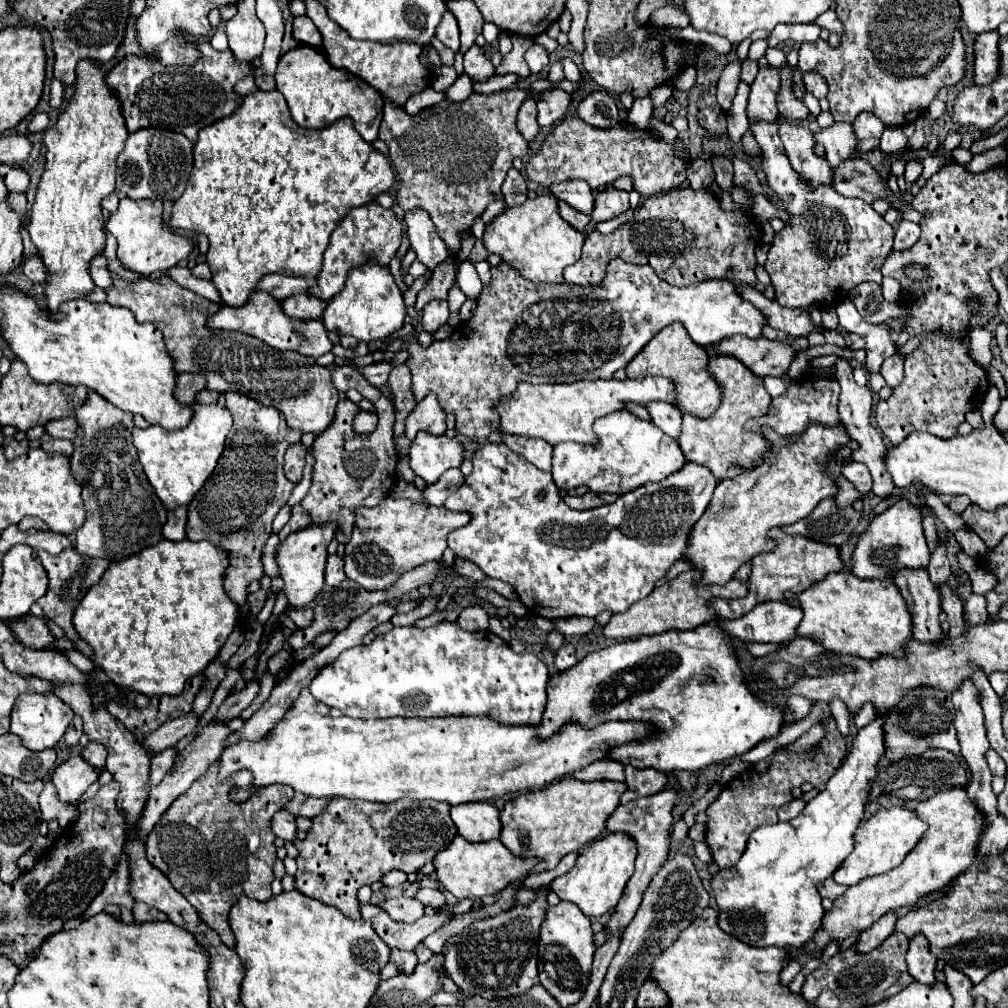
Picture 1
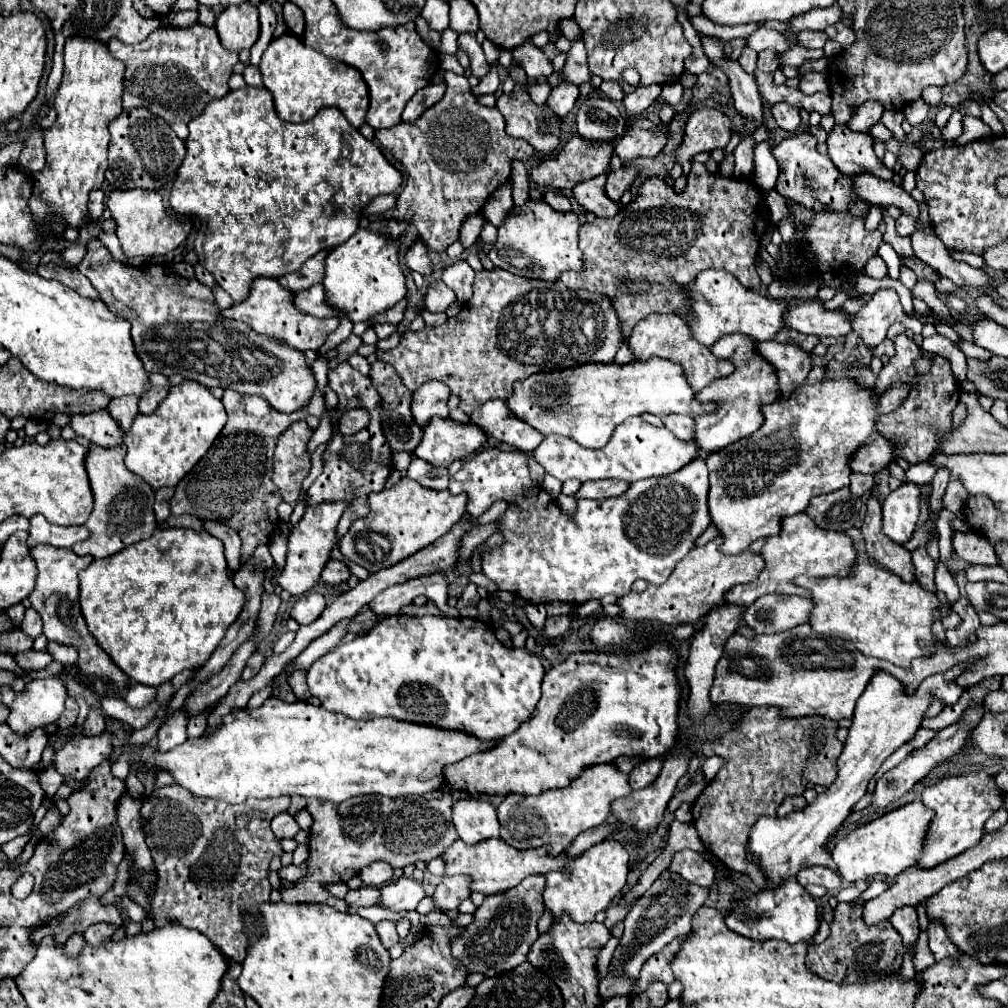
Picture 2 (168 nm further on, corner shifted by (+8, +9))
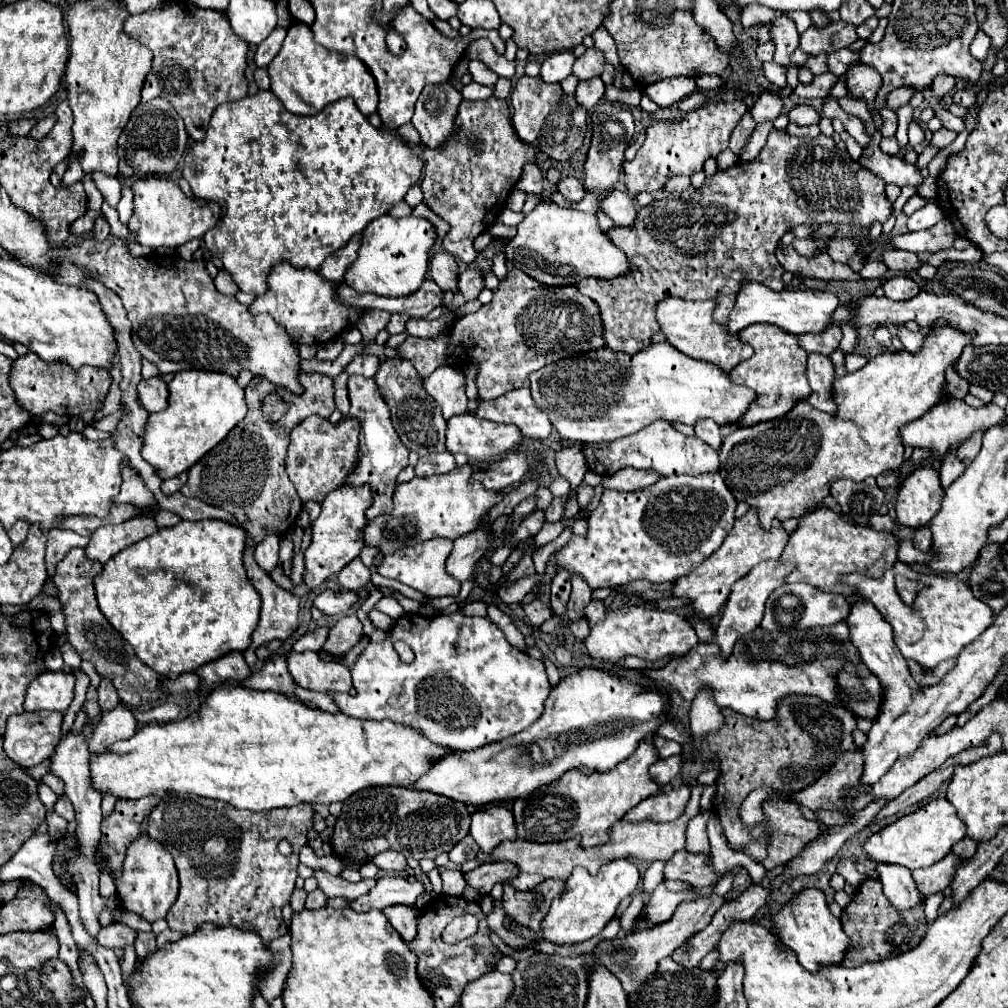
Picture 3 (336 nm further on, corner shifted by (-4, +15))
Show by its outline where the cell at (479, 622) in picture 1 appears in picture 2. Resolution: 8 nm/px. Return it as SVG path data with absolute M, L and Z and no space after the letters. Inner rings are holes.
M469 583L465 589L463 589L463 595L461 595L461 605L467 605L467 607L475 607L479 603L479 593L477 593L477 585L475 583Z

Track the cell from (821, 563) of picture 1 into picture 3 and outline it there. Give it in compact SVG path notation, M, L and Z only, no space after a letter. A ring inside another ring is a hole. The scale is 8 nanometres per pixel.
M819 507L799 519L799 529L789 537L783 551L783 561L797 563L797 569L787 577L787 583L805 581L821 591L835 591L851 597L851 589L841 583L841 575L863 573L867 577L883 577L897 561L899 539L889 531L875 531L869 525L845 521L839 513Z

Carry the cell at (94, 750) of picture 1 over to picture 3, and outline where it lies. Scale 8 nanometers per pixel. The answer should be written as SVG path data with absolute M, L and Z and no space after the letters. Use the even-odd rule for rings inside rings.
M101 677L101 683L99 683L99 705L103 711L109 711L113 707L119 705L119 695L115 693L115 687L111 685L111 681L107 681L107 677Z

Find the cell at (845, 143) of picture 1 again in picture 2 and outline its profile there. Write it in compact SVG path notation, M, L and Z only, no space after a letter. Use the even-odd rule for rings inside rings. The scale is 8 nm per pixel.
M835 125L827 135L827 155L843 175L873 173L881 179L891 179L893 171L883 167L873 151L869 133L851 131L847 125Z

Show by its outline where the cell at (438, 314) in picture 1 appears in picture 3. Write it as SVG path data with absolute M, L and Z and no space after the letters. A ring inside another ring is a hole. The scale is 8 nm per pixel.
M467 269L459 275L459 293L469 301L477 299L481 289L485 287L485 275L481 269Z

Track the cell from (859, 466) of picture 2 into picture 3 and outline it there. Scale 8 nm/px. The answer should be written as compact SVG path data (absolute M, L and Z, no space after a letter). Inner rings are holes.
M941 399L923 419L911 421L907 427L901 429L903 445L911 447L929 447L935 451L935 459L943 459L943 455L949 451L949 445L961 445L971 437L975 431L985 431L997 423L1005 421L1005 411L993 403L983 405L981 409L973 409L965 405L965 401L953 401L953 399Z

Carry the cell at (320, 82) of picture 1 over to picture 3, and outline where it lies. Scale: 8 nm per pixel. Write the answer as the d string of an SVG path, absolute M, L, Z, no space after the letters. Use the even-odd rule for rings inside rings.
M295 21L287 29L281 51L267 67L271 77L271 91L283 103L283 107L295 115L315 115L325 105L351 97L355 99L363 115L377 111L377 85L371 71L353 55L333 53L313 41L313 31L309 25Z

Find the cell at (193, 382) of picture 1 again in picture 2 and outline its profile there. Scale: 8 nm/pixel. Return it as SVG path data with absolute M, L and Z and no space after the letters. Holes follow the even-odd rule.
M151 373L149 379L151 379L151 389L139 401L139 413L143 413L143 415L149 415L151 411L155 411L155 407L167 397L169 387L171 387L171 383L165 375Z

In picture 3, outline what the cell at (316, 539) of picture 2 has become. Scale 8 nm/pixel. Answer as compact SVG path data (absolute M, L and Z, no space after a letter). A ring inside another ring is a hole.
M343 485L335 491L331 491L325 501L321 503L321 515L313 521L313 541L305 549L305 583L311 589L317 589L325 579L339 573L347 563L351 563L363 549L363 529L367 527L365 511L371 507L371 487L361 485Z

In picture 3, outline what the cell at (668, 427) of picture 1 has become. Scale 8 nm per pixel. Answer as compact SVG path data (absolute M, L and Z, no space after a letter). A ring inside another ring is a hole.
M703 419L695 425L695 435L705 441L707 445L711 445L715 451L721 449L721 427L711 421L711 419Z

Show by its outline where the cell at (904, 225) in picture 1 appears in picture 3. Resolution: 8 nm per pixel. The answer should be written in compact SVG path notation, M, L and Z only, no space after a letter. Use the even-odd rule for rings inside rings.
M929 203L923 209L915 211L909 221L907 221L907 229L909 231L923 231L923 229L931 229L937 221L943 219L943 209L937 203Z

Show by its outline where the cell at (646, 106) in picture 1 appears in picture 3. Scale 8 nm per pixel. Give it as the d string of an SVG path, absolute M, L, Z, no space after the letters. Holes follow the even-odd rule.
M675 77L675 79L663 79L655 85L647 85L645 93L651 101L655 101L659 107L671 107L689 97L697 89L693 77Z

